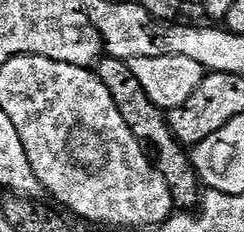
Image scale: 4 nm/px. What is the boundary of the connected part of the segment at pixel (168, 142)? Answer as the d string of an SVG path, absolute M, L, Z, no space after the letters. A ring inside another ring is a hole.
M103 55L96 65L96 75L100 82L104 82L104 86L108 86L108 94L112 94L116 110L120 110L124 122L128 122L128 130L132 130L132 138L140 142L140 150L144 150L148 162L158 171L160 178L164 178L164 183L168 185L168 194L172 194L175 209L197 209L200 199L198 171L194 168L191 153L172 134L166 121L166 112L158 108L152 98L148 98L127 61Z

